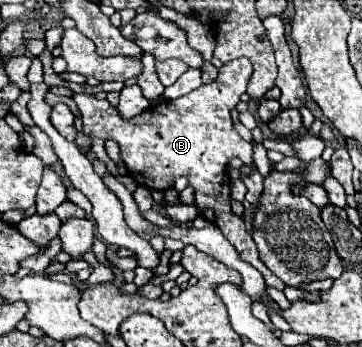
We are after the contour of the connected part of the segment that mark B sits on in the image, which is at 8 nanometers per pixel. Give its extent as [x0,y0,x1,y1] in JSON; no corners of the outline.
[73,57,285,291]

